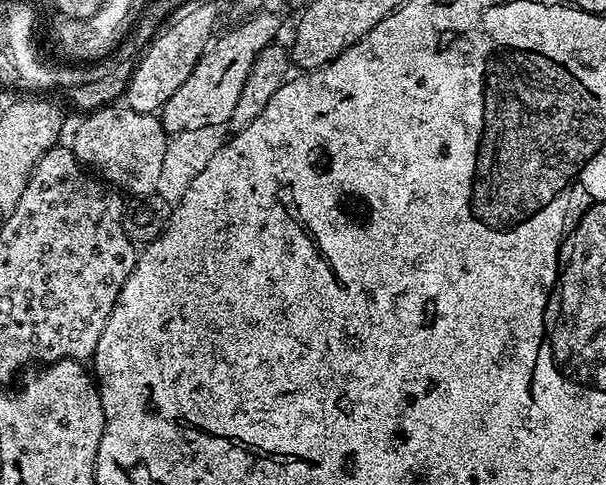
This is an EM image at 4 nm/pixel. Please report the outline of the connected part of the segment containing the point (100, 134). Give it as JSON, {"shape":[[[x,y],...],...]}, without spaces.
{"shape":[[[122,104],[109,105],[89,113],[75,130],[70,147],[82,165],[94,171],[105,183],[127,195],[150,196],[158,192],[164,154],[168,149],[168,133],[155,113],[135,111]]]}

